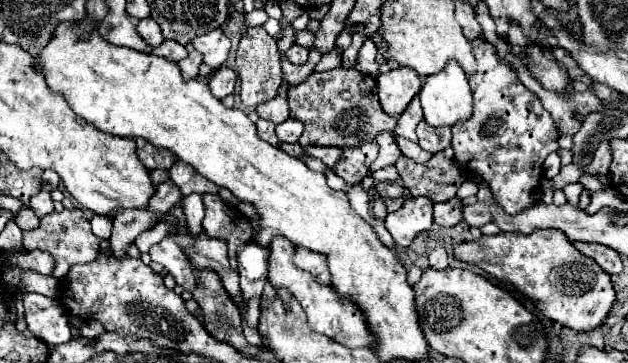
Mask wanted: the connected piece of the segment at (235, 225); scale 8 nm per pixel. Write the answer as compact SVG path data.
M203 195L205 203L205 219L203 229L211 237L219 237L227 241L229 259L233 269L237 267L237 249L251 239L251 227L243 213L237 209L229 209L219 195Z

